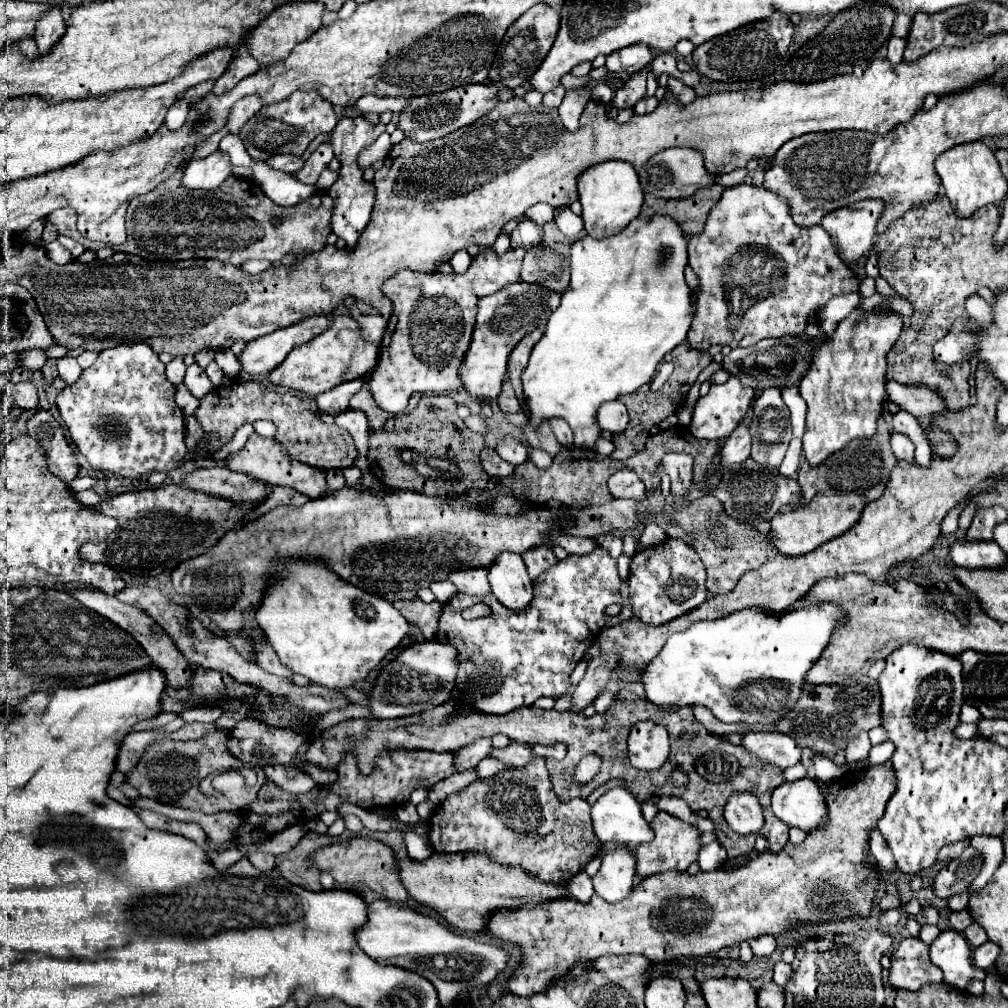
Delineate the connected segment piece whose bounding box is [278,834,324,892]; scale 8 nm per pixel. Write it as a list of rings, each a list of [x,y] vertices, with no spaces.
[[[306,834],[288,854],[278,856],[280,866],[282,866],[282,876],[290,880],[292,884],[298,884],[310,892],[324,890],[320,886],[320,870],[314,866],[308,866],[308,854],[318,848],[318,838],[312,834]]]

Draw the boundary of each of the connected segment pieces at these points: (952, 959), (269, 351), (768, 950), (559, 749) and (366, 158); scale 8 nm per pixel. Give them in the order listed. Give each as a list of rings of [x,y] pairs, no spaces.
[[[956,930],[940,932],[940,936],[930,944],[930,960],[944,972],[944,982],[960,990],[966,988],[970,978],[983,981],[986,976],[985,971],[972,968],[970,944]]]
[[[310,316],[306,320],[300,320],[288,328],[280,328],[268,336],[262,336],[258,340],[252,340],[246,344],[244,352],[240,354],[242,370],[248,374],[264,374],[274,370],[292,348],[310,342],[324,330],[332,326],[332,316]]]
[[[758,936],[750,940],[750,946],[752,946],[754,956],[770,956],[776,948],[776,942],[772,936]]]
[[[535,744],[532,746],[535,754],[542,756],[542,758],[556,758],[562,760],[566,756],[566,748],[562,744],[552,744],[552,746],[542,746],[542,744]]]
[[[388,132],[380,134],[378,140],[376,140],[372,146],[368,146],[368,148],[364,148],[364,150],[360,152],[360,156],[358,156],[358,166],[360,166],[360,170],[366,170],[368,166],[372,166],[372,164],[378,162],[378,160],[384,160],[384,158],[388,156],[390,148],[392,148],[392,144],[390,144],[390,134],[388,134]]]

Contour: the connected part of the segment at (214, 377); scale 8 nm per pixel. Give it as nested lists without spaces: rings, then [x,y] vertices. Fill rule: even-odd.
[[[212,362],[212,364],[206,368],[206,374],[208,374],[208,378],[210,378],[210,382],[212,382],[212,386],[214,386],[214,388],[224,384],[224,372],[218,368],[218,364],[214,364],[214,362]]]

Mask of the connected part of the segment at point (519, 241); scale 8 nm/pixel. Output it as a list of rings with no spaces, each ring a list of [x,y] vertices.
[[[524,220],[518,224],[518,228],[510,236],[512,246],[524,246],[530,248],[532,244],[538,244],[542,240],[542,228],[532,224],[530,220]]]

